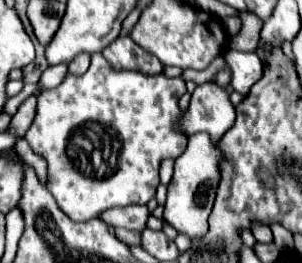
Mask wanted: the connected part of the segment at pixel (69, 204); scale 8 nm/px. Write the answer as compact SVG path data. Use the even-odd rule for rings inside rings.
M101 53L91 57L87 73L67 73L59 87L43 91L37 99L35 121L25 139L33 151L43 155L49 163L47 189L61 211L65 211L73 221L89 221L111 207L147 205L155 197L159 185L159 163L167 157L179 157L187 147L185 135L173 129L181 117L177 101L185 91L185 81L179 77L169 79L165 75L117 71Z

